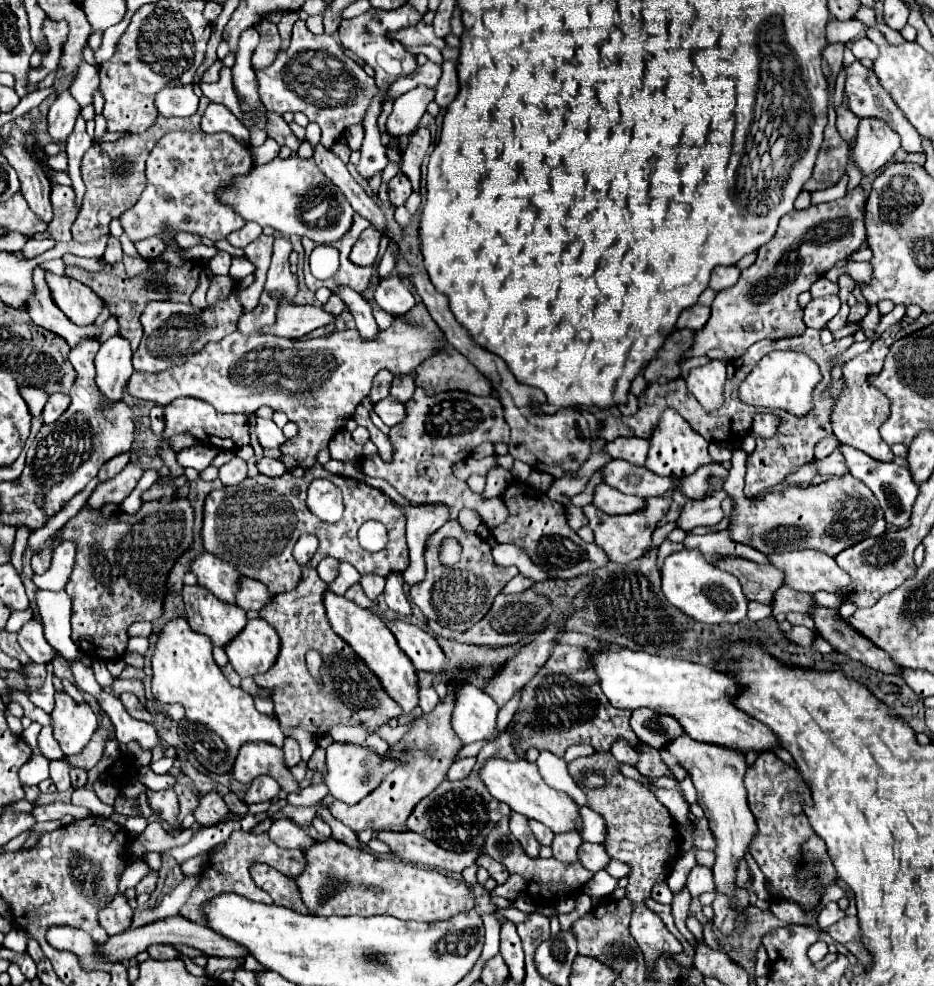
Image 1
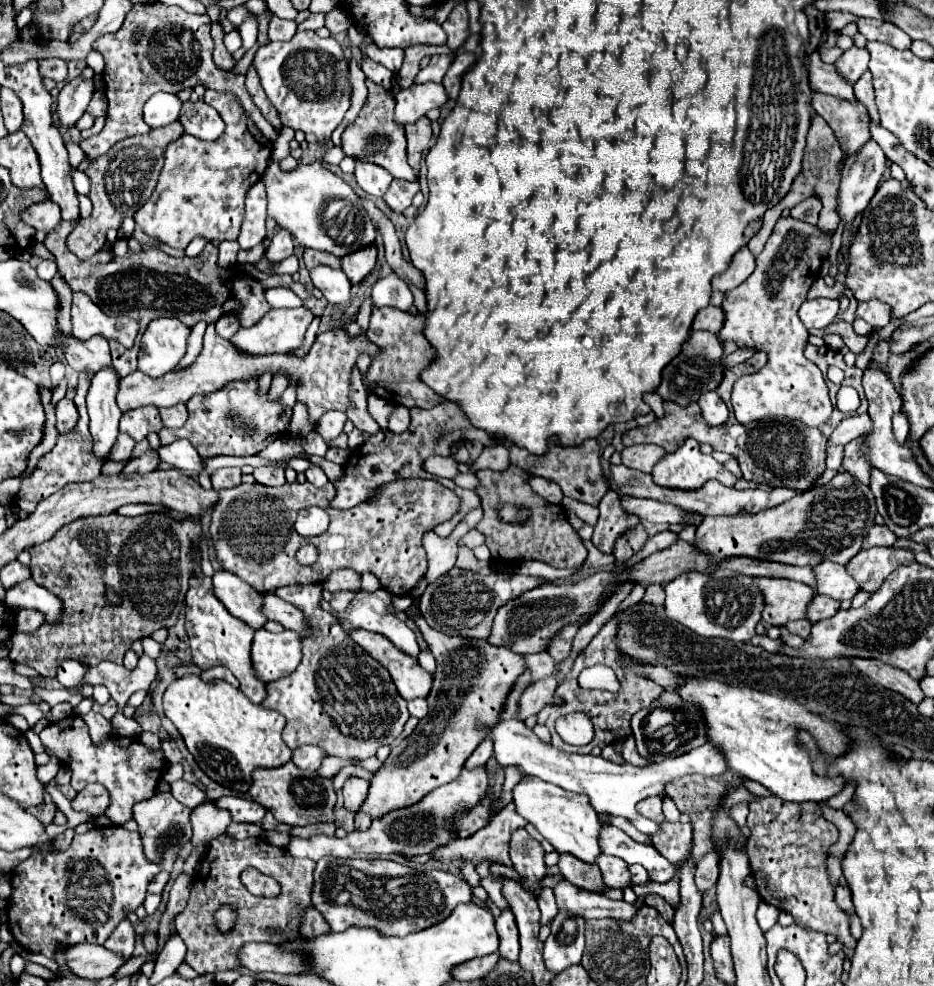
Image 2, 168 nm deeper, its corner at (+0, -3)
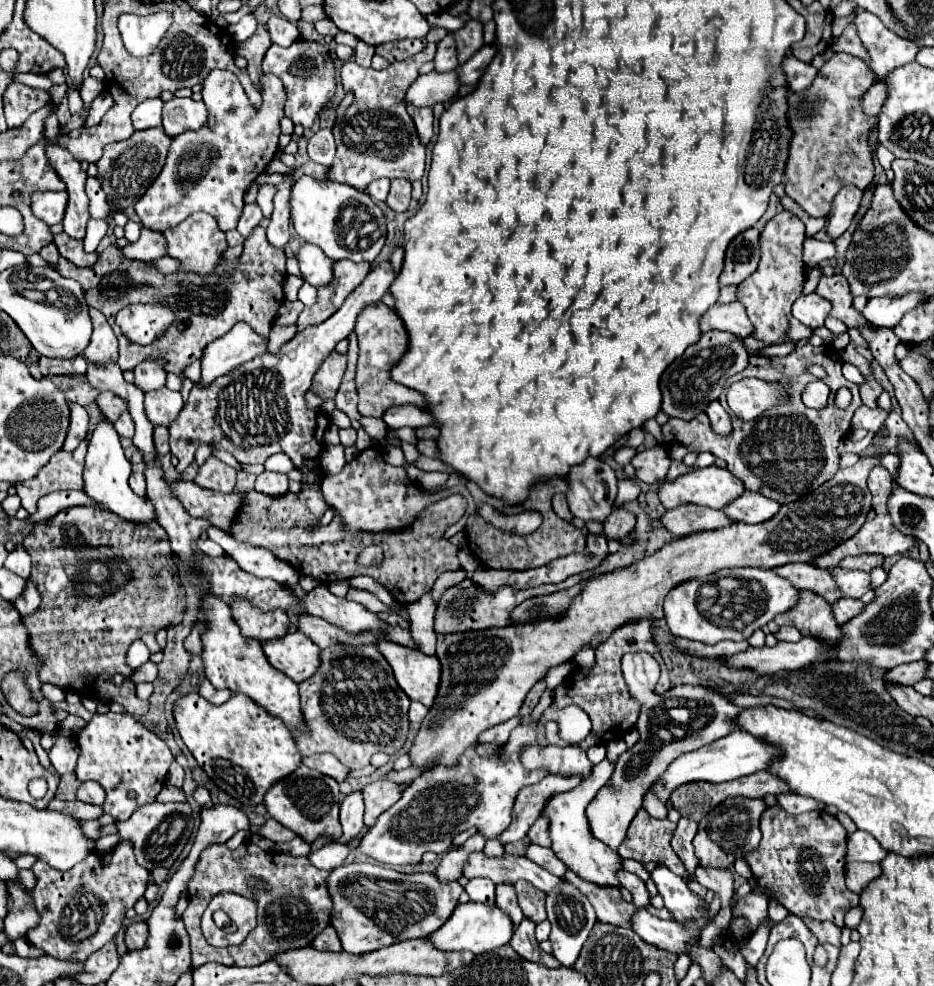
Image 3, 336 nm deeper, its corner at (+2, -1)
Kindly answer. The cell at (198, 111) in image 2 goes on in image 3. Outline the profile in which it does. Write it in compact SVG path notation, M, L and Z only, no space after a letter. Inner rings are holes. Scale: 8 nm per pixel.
M172 99L164 103L162 109L162 127L168 137L174 137L182 131L198 129L206 123L208 111L202 101L194 99Z

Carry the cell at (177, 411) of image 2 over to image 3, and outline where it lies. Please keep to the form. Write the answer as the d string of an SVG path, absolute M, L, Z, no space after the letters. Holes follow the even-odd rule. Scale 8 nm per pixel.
M258 225L252 231L252 235L246 239L246 249L242 253L240 265L234 271L234 275L220 277L216 281L216 307L220 307L220 309L214 309L214 275L208 275L202 279L198 279L198 275L190 275L190 273L162 275L150 263L126 259L122 255L122 249L118 249L116 245L110 245L104 253L98 255L96 267L78 269L74 263L60 257L54 269L60 271L60 275L64 275L64 277L70 277L70 279L82 283L82 287L86 291L86 301L90 301L94 309L102 311L114 329L116 329L116 325L114 325L116 313L130 303L166 303L166 305L172 305L178 309L176 323L162 337L156 339L156 343L152 343L150 347L134 345L126 337L122 337L122 333L116 331L116 335L120 339L118 365L122 371L126 371L126 369L134 369L142 359L156 359L156 357L164 355L164 369L168 373L170 371L178 373L183 380L180 393L182 393L185 405L193 382L184 377L182 369L188 367L190 363L194 363L196 359L200 359L202 349L210 341L226 335L240 321L248 323L260 337L264 337L268 341L272 321L282 305L282 275L286 279L284 263L286 263L284 249L270 245L266 239L266 229Z

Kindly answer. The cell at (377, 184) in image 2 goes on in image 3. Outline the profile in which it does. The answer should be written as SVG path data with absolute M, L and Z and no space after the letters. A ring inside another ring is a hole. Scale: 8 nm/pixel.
M378 179L378 181L370 183L368 195L370 195L372 199L376 199L376 201L386 201L388 189L390 189L390 181L388 181L388 179Z

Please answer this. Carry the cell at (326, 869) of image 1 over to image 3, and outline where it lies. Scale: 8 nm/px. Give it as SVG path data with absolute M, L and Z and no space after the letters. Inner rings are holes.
M350 863L330 873L328 891L334 901L332 927L342 941L342 949L362 955L438 931L456 909L464 887L456 881L442 885L432 873L404 875L382 865Z

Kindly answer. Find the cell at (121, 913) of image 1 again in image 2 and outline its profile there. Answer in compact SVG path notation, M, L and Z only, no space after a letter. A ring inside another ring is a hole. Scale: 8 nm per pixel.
M124 917L122 921L120 921L120 925L112 931L112 935L106 939L106 947L108 949L112 949L112 951L116 951L116 953L124 953L126 957L128 955L132 955L132 951L134 951L134 941L136 941L136 933L134 933L134 927L132 927L132 923Z

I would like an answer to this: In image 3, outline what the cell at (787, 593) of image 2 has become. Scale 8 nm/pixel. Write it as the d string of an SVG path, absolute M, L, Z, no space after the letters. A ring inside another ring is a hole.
M802 591L802 601L794 611L788 611L786 615L778 615L774 619L778 625L794 625L802 637L810 635L824 643L828 651L838 649L842 641L842 629L834 621L832 605L822 599L820 595L814 595L810 591Z

